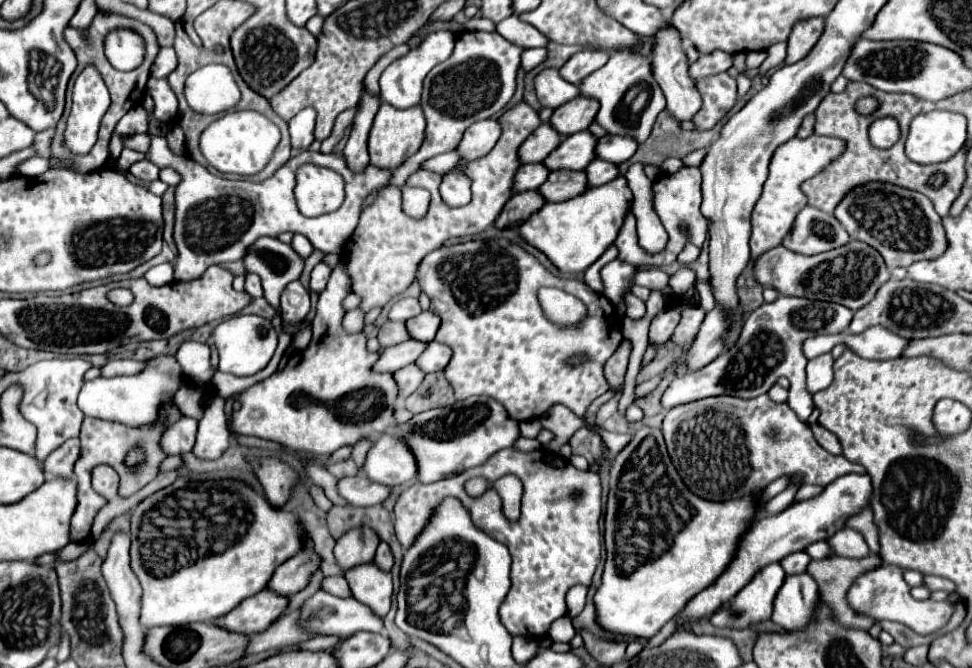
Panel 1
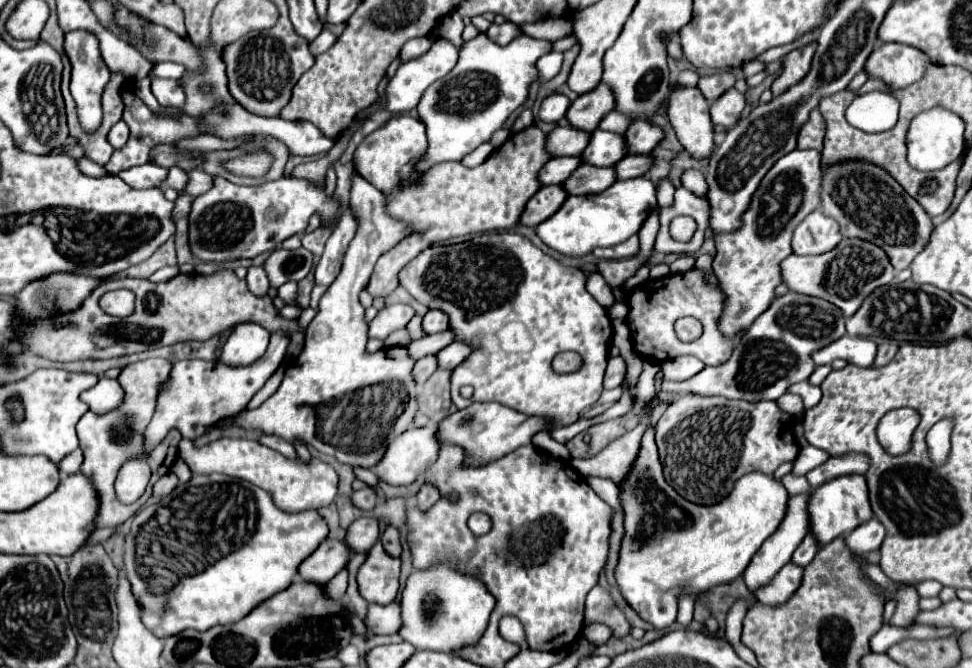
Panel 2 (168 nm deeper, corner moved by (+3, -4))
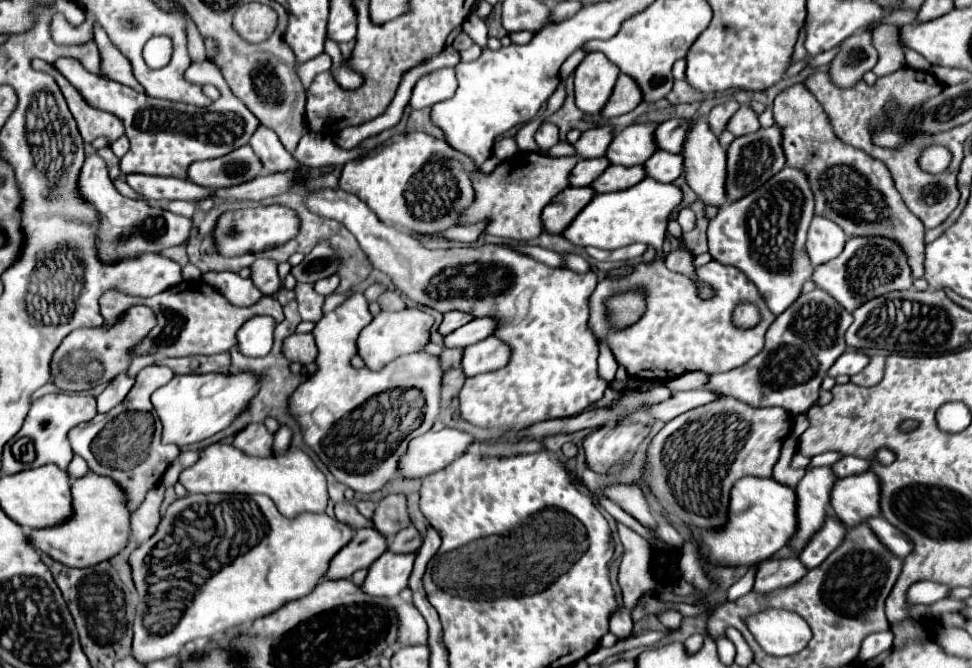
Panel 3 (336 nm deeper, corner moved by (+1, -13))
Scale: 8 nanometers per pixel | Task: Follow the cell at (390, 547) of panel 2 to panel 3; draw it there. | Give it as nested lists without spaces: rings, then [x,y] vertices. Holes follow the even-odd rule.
[[[410,525],[410,527],[402,529],[390,541],[390,551],[392,553],[414,553],[414,551],[420,549],[420,545],[422,545],[422,535],[414,525]]]

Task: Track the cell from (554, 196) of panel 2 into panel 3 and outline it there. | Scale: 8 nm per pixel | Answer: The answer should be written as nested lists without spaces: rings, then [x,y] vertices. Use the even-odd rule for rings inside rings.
[[[568,187],[558,193],[556,199],[550,201],[548,207],[542,211],[544,229],[548,233],[562,233],[594,195],[596,191],[592,187]]]

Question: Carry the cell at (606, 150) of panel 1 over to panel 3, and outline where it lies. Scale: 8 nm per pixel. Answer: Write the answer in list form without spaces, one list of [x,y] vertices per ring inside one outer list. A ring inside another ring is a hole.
[[[674,117],[656,129],[656,143],[660,149],[670,153],[682,153],[682,143],[686,143],[686,131],[690,131],[690,123],[686,119]]]

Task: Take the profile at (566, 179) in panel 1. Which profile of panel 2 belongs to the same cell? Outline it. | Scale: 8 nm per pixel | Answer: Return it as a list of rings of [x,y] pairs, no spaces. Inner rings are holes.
[[[580,164],[570,176],[568,182],[564,182],[564,190],[574,196],[586,196],[586,194],[596,194],[606,190],[616,182],[614,170],[610,168],[596,168],[596,166],[586,166]]]

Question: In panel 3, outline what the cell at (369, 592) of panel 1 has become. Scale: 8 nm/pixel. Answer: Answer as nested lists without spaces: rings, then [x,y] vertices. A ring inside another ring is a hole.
[[[386,551],[382,559],[374,561],[368,571],[368,577],[362,585],[362,591],[374,597],[394,599],[404,587],[408,587],[408,579],[414,567],[416,553],[390,553]]]

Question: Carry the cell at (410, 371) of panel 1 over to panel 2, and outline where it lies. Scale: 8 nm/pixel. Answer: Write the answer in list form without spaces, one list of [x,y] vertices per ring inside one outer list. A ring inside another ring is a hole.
[[[426,356],[422,360],[416,362],[416,366],[412,368],[412,378],[414,382],[420,386],[426,382],[426,378],[436,370],[436,358],[434,356]]]

